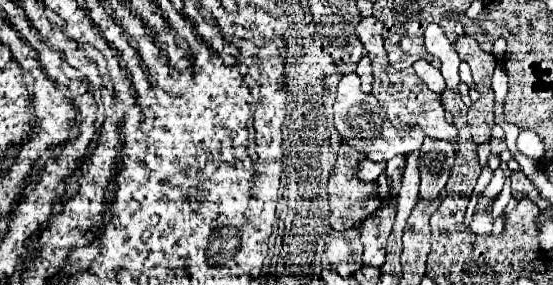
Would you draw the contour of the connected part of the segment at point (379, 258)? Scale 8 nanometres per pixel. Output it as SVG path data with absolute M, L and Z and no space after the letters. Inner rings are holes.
M391 194L377 196L377 198L379 198L379 208L375 210L375 214L369 214L359 224L361 244L365 248L363 264L367 266L381 266L385 262L385 246L397 214L397 208L395 208L397 200Z

